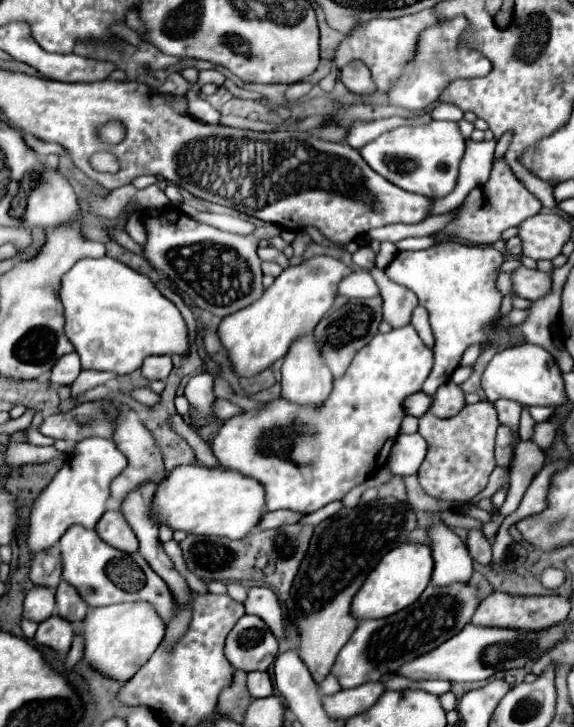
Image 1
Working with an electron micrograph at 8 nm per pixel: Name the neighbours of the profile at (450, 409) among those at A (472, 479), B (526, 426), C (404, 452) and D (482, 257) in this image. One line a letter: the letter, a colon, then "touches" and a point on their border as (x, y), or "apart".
A: touches (445, 417)
B: apart
C: apart
D: touches (439, 387)

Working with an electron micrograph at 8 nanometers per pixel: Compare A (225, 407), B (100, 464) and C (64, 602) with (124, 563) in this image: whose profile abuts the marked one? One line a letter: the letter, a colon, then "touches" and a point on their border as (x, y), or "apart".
A: apart
B: touches (71, 527)
C: touches (77, 592)

